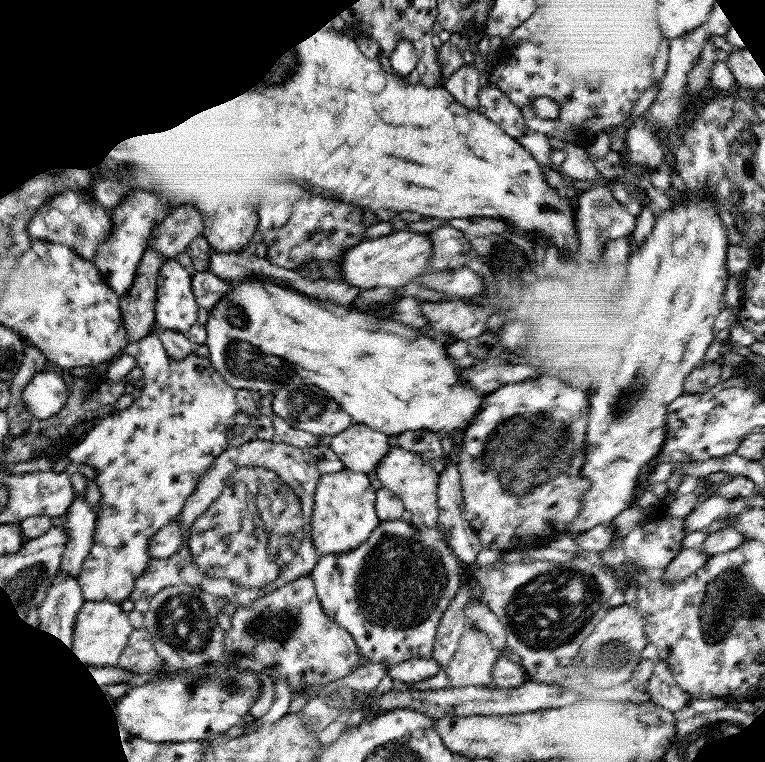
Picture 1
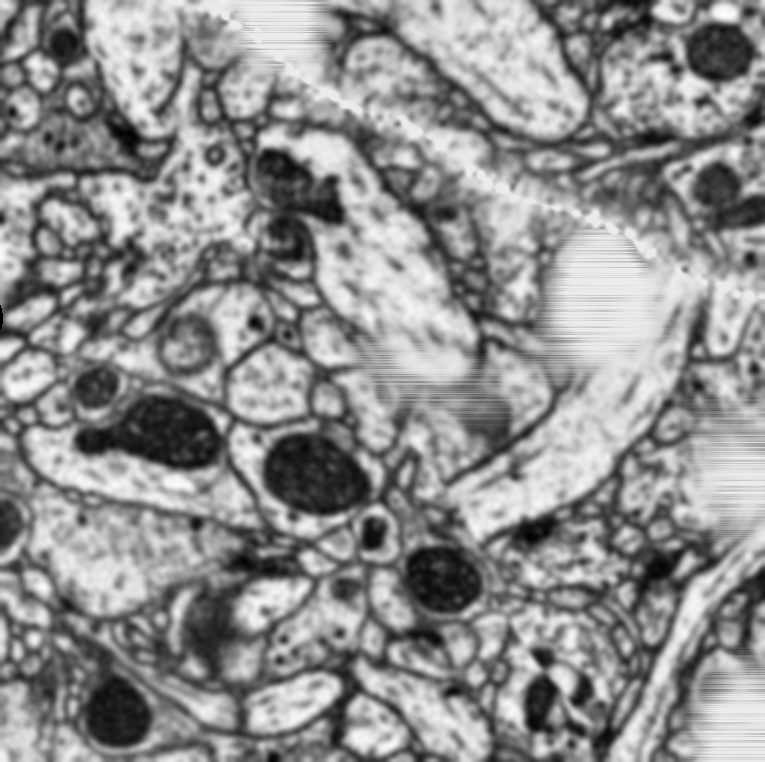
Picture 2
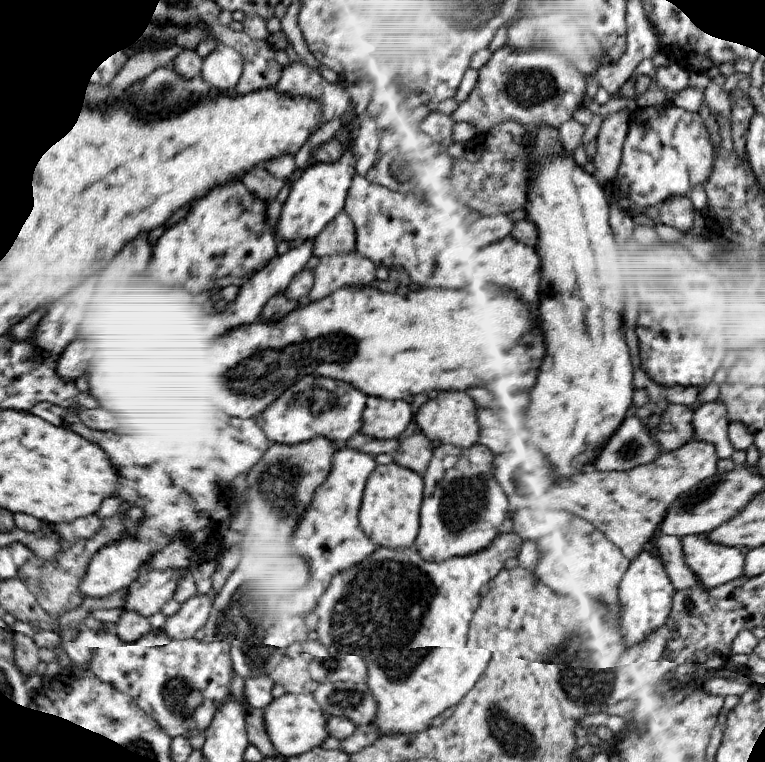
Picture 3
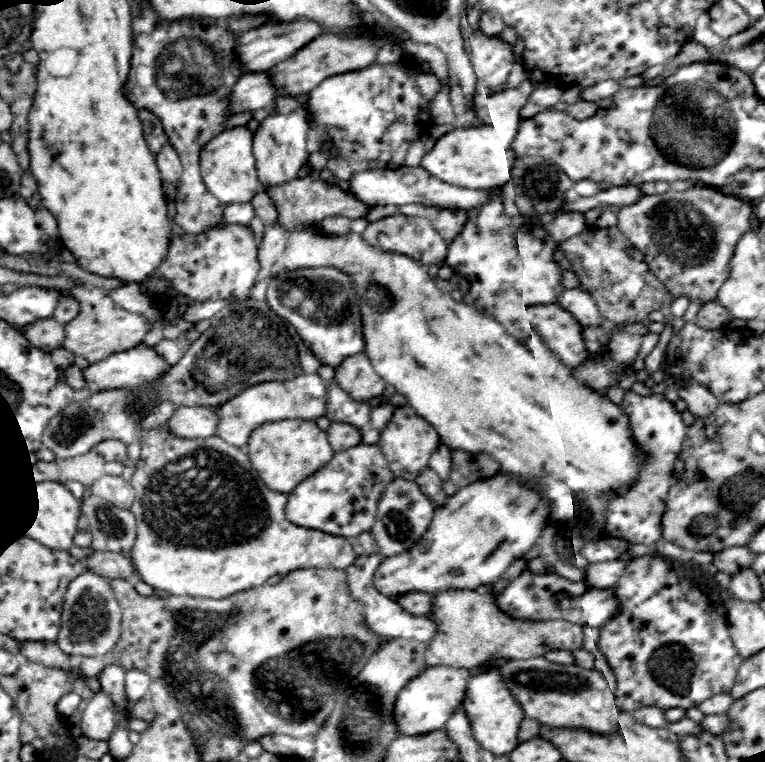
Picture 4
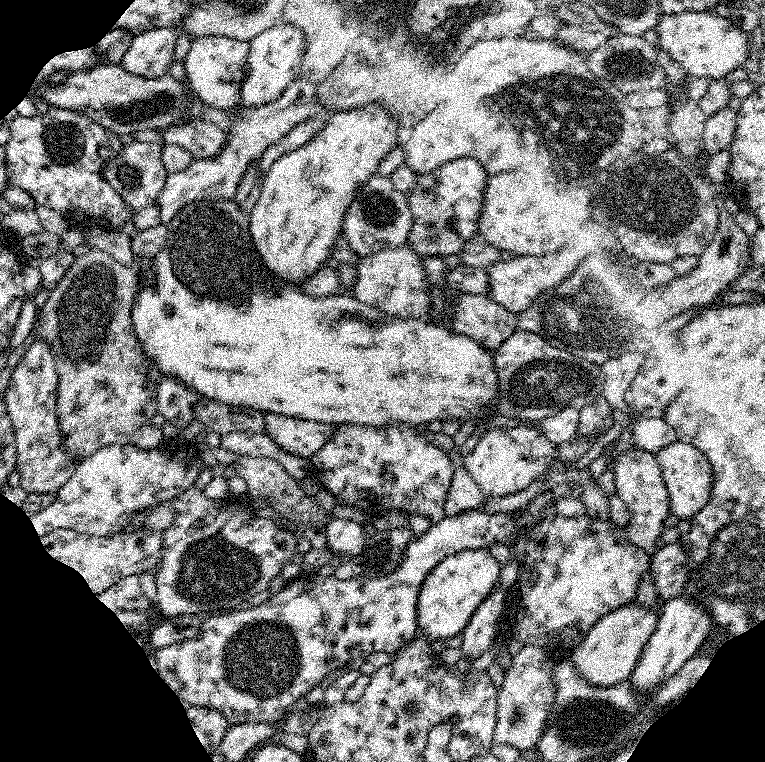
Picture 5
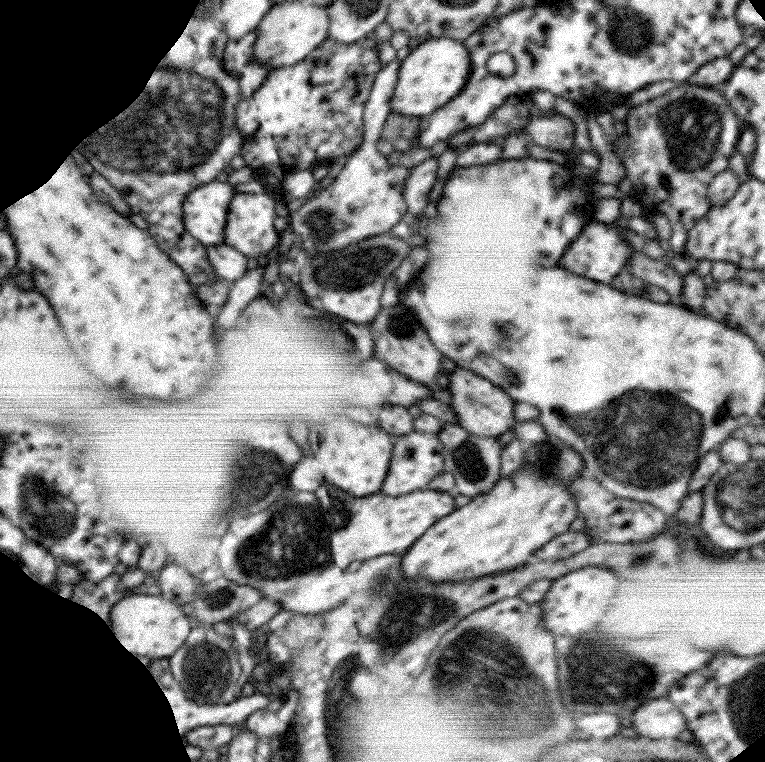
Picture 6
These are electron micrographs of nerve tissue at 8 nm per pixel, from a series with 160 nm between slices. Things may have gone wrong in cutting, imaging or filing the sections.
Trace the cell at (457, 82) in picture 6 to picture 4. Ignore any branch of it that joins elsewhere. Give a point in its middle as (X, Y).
(487, 158)

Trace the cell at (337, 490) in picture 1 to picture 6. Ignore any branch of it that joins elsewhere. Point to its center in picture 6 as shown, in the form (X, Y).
(355, 457)

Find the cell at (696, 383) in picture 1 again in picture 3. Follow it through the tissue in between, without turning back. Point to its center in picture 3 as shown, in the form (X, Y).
(610, 138)

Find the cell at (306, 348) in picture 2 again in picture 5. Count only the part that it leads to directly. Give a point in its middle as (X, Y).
(489, 322)

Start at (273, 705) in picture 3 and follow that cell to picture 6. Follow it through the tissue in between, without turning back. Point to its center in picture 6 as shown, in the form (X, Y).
(144, 625)

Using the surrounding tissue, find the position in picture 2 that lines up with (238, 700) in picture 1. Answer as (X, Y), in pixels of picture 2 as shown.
(98, 474)

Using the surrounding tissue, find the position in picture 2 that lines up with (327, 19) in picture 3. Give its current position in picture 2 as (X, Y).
(628, 61)

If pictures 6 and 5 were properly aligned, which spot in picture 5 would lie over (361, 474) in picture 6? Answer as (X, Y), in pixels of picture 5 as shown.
(502, 190)

